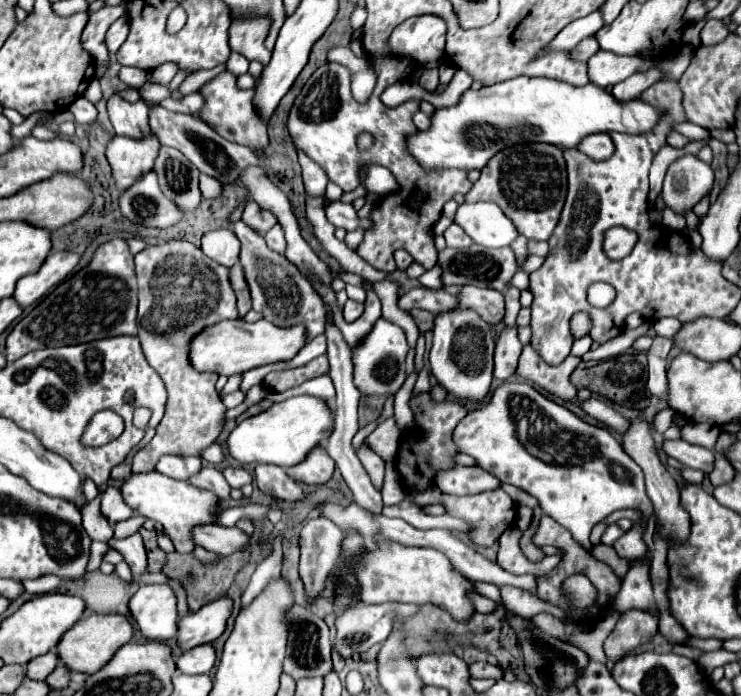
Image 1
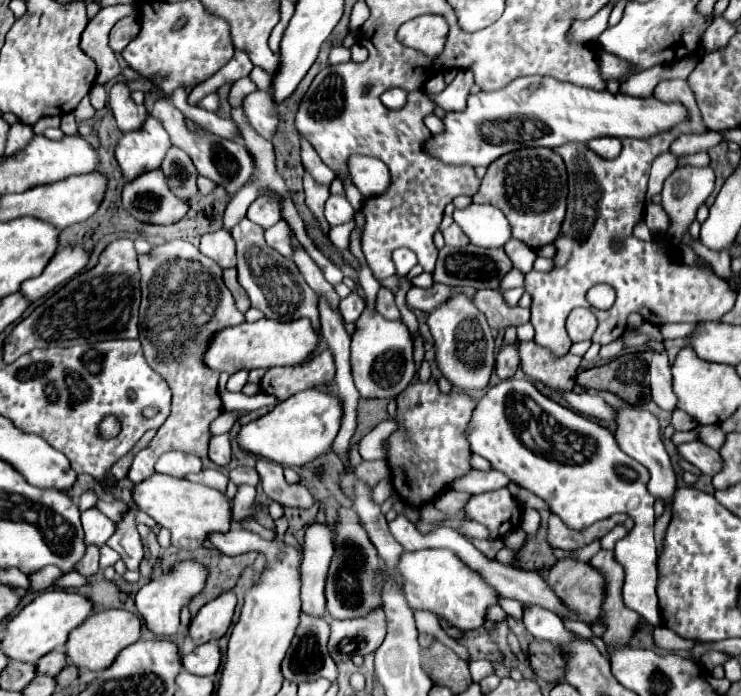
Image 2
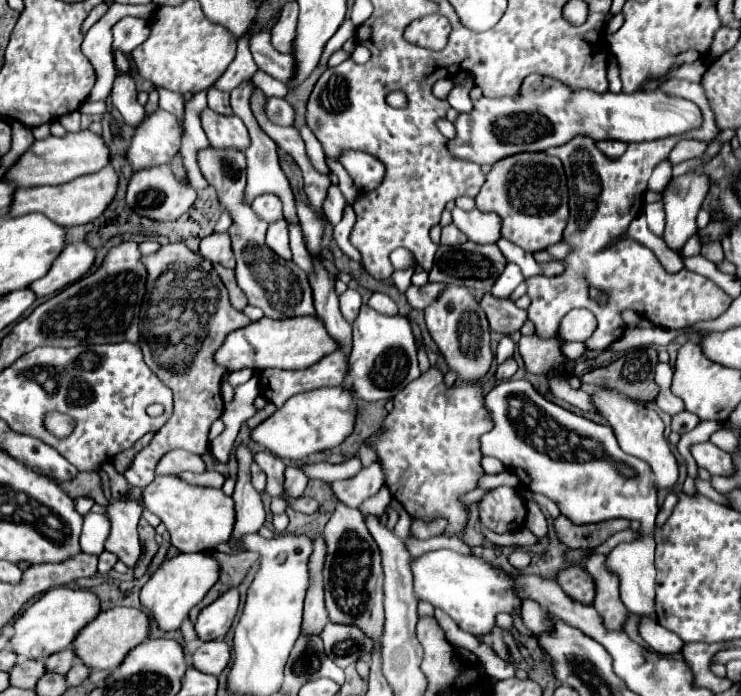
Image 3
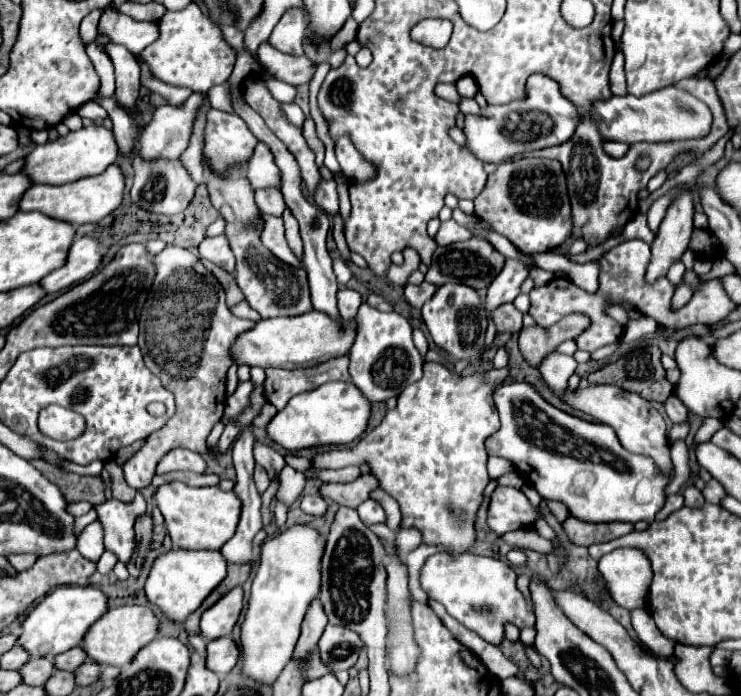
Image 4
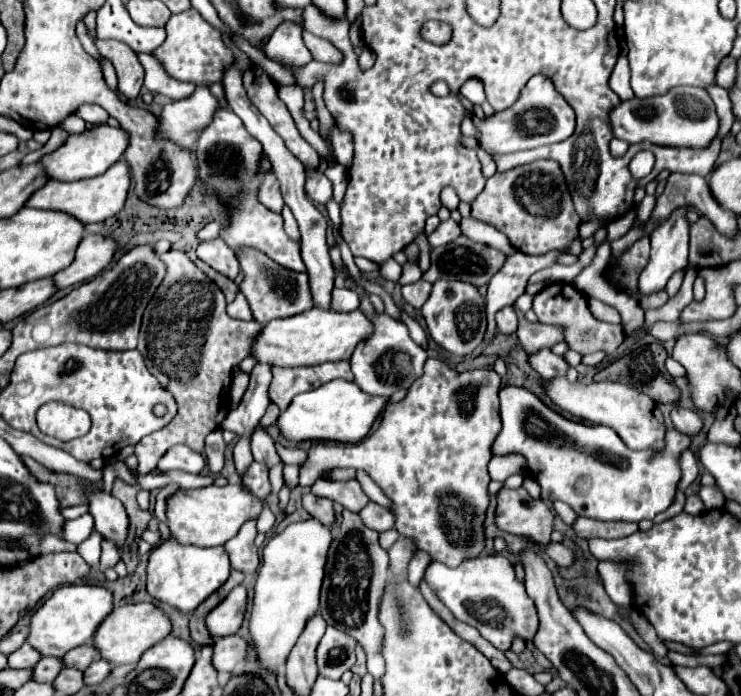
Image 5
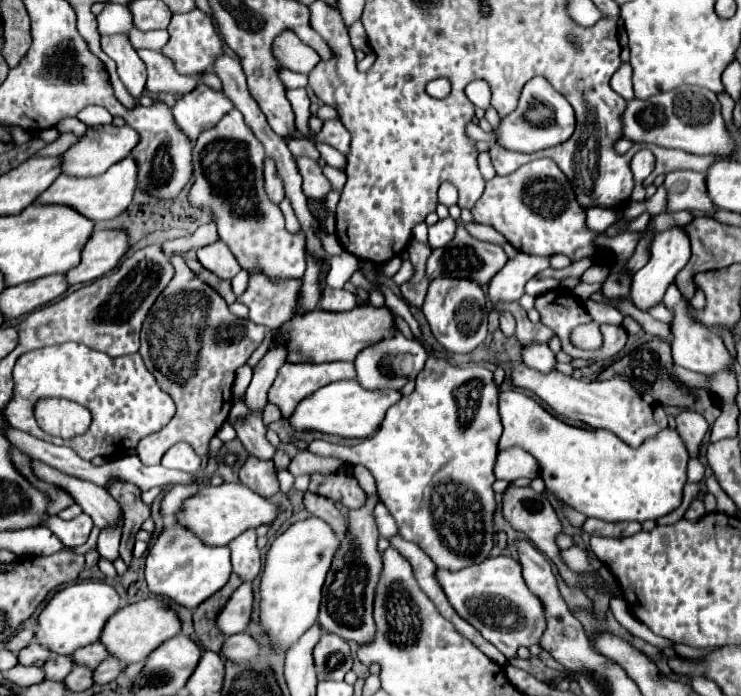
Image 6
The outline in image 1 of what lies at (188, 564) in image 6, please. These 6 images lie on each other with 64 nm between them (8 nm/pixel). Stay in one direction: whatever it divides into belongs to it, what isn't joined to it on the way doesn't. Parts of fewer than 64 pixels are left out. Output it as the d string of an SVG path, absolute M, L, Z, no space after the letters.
M144 584L128 602L140 634L146 640L166 642L176 636L176 596L166 584Z

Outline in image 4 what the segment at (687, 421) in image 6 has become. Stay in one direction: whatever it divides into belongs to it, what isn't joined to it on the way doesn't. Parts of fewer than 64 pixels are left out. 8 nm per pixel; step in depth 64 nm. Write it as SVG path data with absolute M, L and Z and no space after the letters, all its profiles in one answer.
M674 394L668 396L668 400L664 402L664 410L672 422L684 422L688 418L688 410L684 408L684 404Z

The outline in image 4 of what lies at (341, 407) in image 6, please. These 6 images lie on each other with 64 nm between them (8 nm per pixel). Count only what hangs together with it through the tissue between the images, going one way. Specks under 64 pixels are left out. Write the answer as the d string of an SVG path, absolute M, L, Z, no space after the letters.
M326 382L316 390L296 394L288 400L286 408L280 410L266 426L266 436L286 452L300 452L316 446L340 446L358 438L370 416L370 402L364 400L354 384Z

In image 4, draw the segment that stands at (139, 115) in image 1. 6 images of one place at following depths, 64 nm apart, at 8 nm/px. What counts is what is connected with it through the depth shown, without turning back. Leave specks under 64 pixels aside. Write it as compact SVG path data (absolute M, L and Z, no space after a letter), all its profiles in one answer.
M108 44L106 48L112 64L114 64L116 89L114 98L126 112L136 112L136 100L140 90L140 64L134 54L130 54L124 46Z

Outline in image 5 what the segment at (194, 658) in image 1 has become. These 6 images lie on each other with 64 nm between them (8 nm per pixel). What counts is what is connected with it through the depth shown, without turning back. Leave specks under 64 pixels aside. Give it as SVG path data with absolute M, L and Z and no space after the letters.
M240 636L216 638L212 644L212 666L218 672L232 674L234 666L246 658L248 644Z

